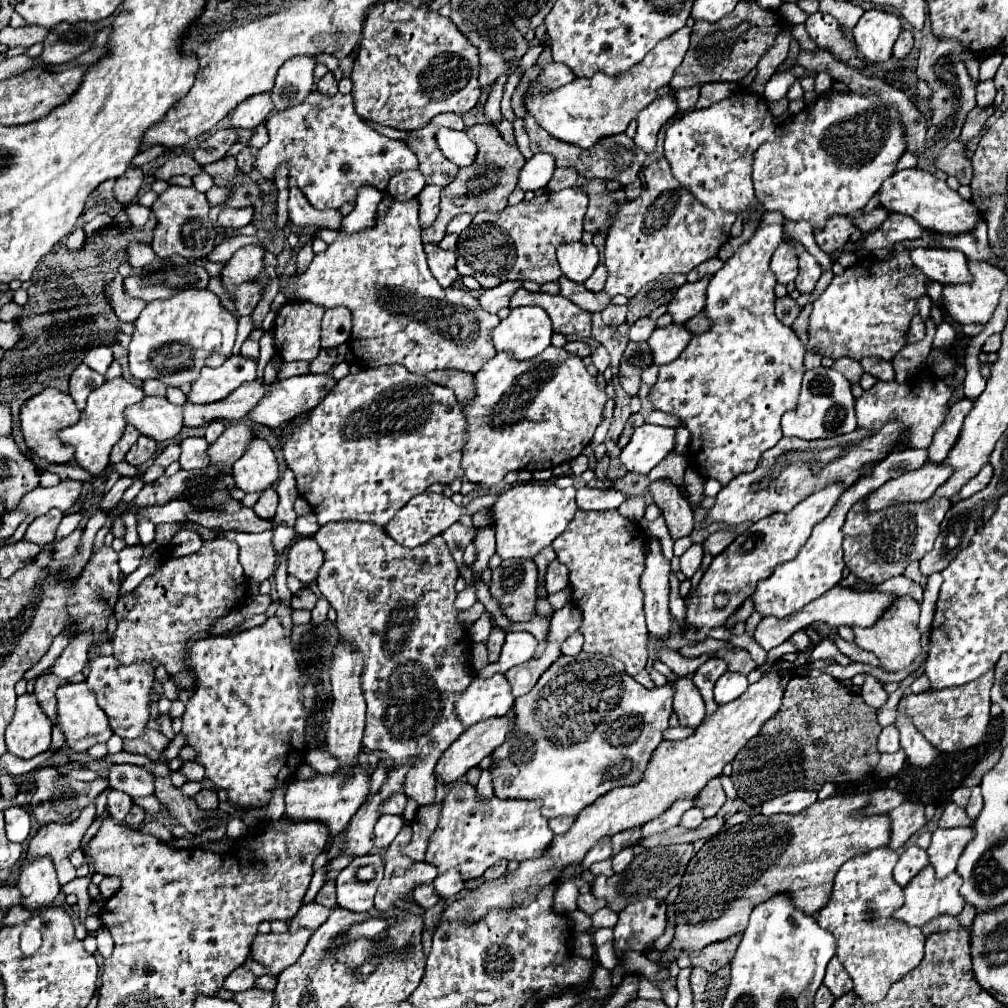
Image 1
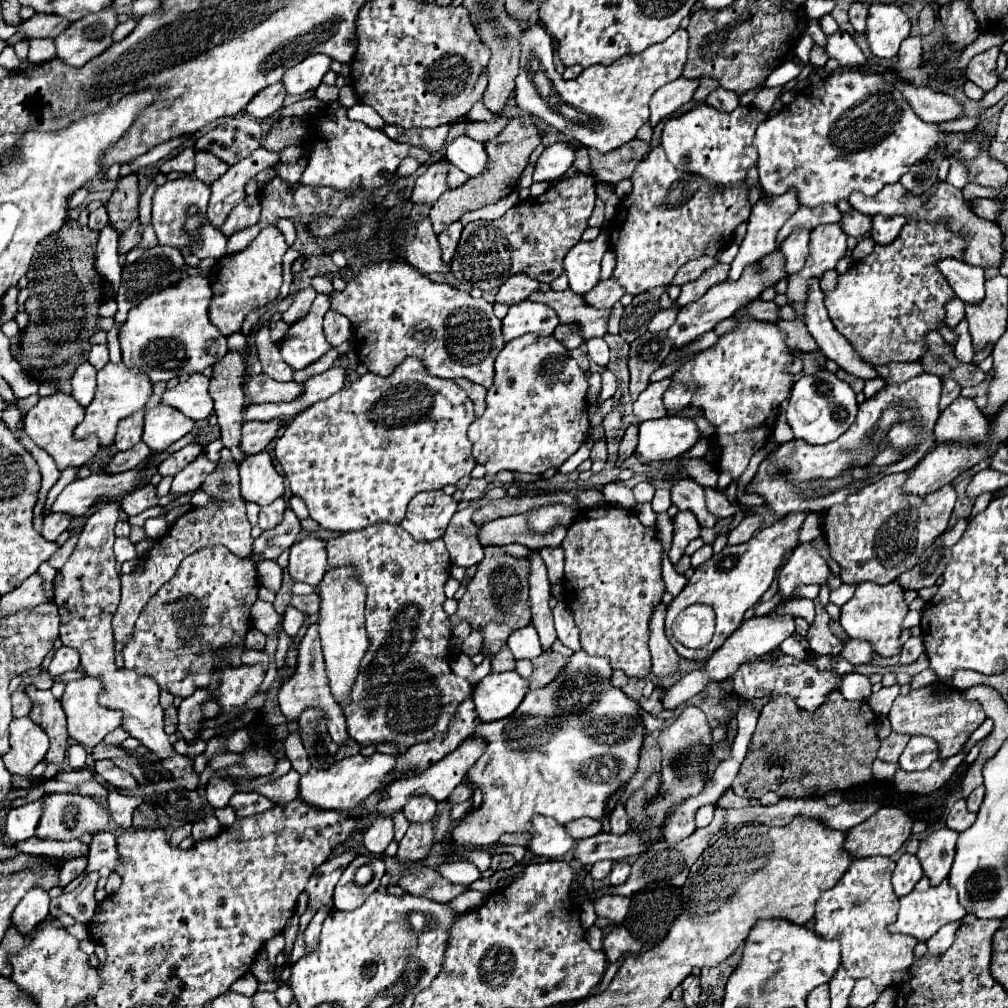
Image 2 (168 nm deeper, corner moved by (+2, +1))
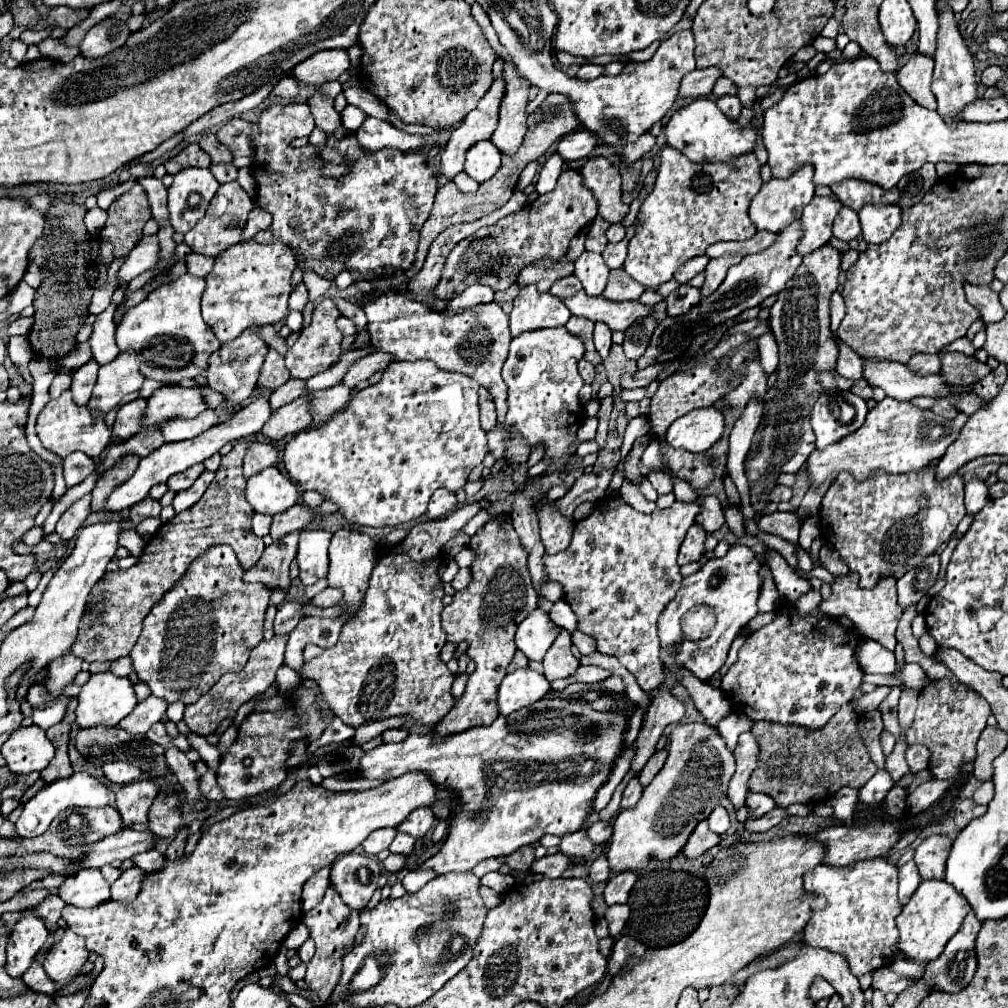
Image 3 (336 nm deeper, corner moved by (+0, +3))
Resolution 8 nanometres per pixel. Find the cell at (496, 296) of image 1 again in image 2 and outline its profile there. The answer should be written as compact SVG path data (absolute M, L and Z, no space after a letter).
M516 274L510 280L506 280L506 284L500 286L500 290L496 292L496 302L500 304L518 304L522 300L528 298L528 294L532 294L534 290L538 290L538 282L524 276L524 274Z

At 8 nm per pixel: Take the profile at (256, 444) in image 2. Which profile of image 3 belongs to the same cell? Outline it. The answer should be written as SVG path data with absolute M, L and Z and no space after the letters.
M300 396L270 416L270 420L262 428L262 436L270 440L280 440L284 436L298 434L310 426L312 426L310 404L306 404L306 396Z

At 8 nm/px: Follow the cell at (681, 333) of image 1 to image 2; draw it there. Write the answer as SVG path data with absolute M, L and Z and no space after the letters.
M780 252L770 254L770 256L764 258L758 266L746 268L746 270L744 270L744 276L742 276L740 280L736 280L736 282L728 282L728 280L726 280L726 282L720 282L718 286L712 286L712 290L708 290L700 300L692 302L692 304L686 304L684 308L680 308L680 314L676 316L676 322L674 322L674 324L668 328L668 332L666 332L668 338L672 340L674 348L682 348L684 344L692 342L692 340L698 338L700 334L712 330L720 320L730 318L740 306L744 306L746 302L758 298L764 288L768 288L768 286L776 284L778 280L782 280L782 278L784 278L782 266L784 266L782 254L780 254Z

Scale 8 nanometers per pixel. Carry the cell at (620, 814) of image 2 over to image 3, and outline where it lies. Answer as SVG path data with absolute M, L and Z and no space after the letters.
M634 776L634 778L628 782L626 790L624 790L624 796L622 796L622 804L620 804L620 808L622 808L622 810L632 808L632 806L640 800L642 792L644 792L644 788L642 788L642 784L640 784L638 776Z

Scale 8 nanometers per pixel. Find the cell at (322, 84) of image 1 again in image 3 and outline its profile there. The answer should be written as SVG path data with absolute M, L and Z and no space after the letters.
M328 82L322 84L314 96L308 100L308 106L312 110L315 125L322 128L326 134L330 134L332 130L338 128L340 124L340 113L334 110L334 98L342 92L342 84L340 82Z

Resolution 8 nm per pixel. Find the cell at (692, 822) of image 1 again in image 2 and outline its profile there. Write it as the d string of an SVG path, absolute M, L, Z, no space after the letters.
M708 804L708 806L702 806L702 808L696 812L694 822L696 822L698 828L704 828L704 826L708 826L708 824L712 822L712 816L714 816L714 806Z

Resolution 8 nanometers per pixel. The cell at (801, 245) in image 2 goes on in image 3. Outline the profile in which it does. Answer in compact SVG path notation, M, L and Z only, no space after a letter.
M814 196L812 202L804 208L804 214L800 218L804 226L804 236L798 244L798 252L802 256L822 248L832 238L832 222L840 208L842 202L832 196Z

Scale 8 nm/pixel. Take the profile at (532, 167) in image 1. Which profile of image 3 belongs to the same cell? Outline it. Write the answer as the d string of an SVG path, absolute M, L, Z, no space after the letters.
M580 130L566 134L556 148L564 160L578 160L578 158L586 158L596 144L598 144L598 136L594 136L590 130Z

